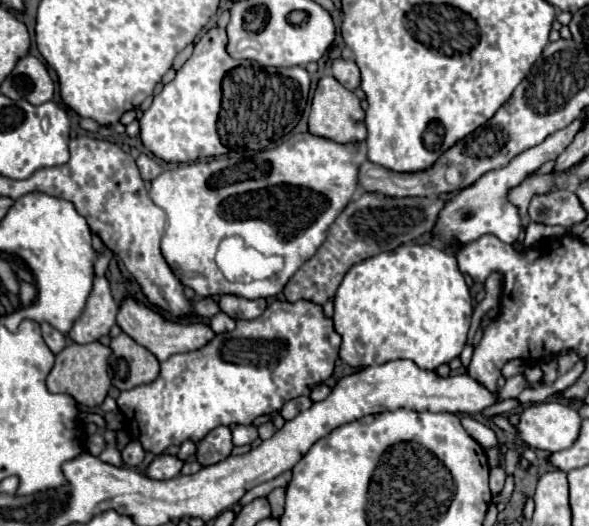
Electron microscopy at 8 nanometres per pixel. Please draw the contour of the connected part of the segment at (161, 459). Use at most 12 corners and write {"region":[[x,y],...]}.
{"region":[[169,454],[157,456],[147,476],[167,480],[181,474],[183,460]]}

